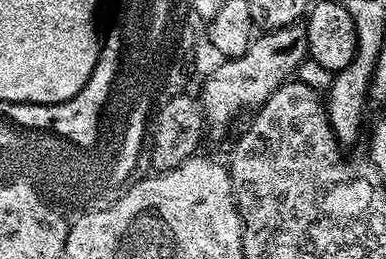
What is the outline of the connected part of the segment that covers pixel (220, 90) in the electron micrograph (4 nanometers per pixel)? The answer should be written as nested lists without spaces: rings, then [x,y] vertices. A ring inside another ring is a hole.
[[[305,24],[271,29],[255,36],[244,55],[223,60],[206,77],[200,96],[200,112],[205,124],[222,129],[233,117],[245,109],[253,110],[270,98],[270,95],[295,76],[298,64],[308,57],[308,35]],[[262,36],[262,37],[261,37]],[[254,105],[254,106],[253,106]]]

